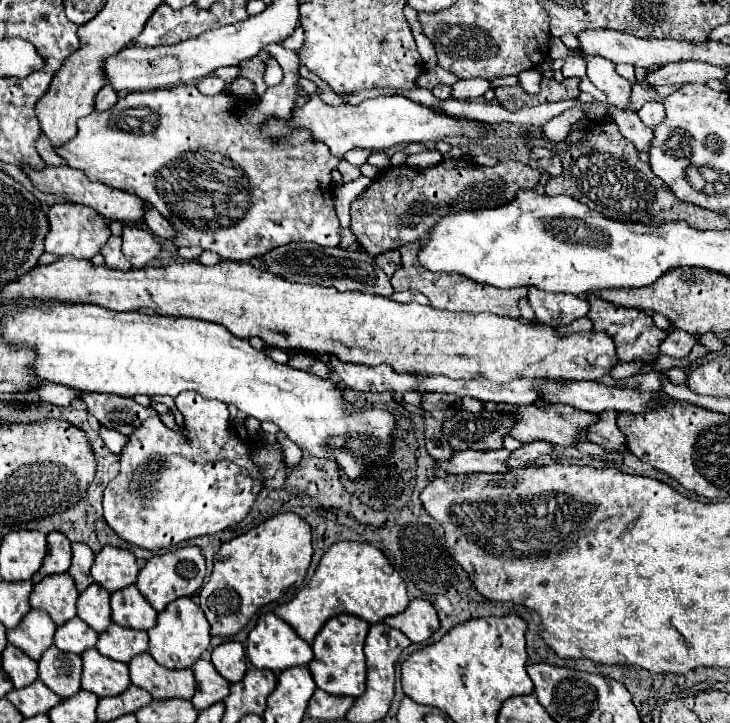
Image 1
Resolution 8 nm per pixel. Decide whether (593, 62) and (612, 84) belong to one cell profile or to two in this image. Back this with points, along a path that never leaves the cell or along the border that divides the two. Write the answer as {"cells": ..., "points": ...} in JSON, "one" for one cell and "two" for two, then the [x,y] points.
{"cells":"one","points":[[603,73]]}

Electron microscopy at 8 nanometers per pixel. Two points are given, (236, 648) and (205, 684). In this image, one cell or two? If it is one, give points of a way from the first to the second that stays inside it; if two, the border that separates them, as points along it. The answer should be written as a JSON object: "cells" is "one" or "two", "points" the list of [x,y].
{"cells":"two","points":[[211,661],[216,671],[231,684]]}

